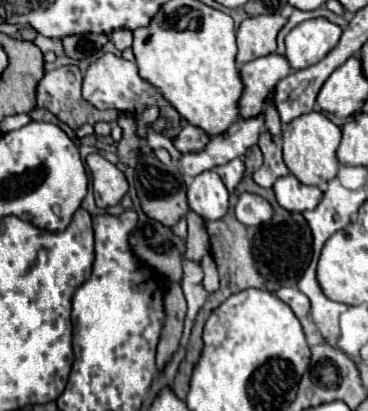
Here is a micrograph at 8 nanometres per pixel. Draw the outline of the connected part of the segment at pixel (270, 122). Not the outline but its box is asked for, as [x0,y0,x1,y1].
[265,94,281,138]

